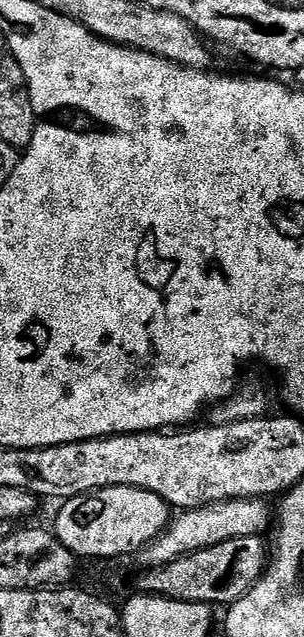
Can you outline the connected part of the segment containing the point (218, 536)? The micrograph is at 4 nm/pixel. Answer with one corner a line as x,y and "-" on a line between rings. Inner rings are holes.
244,497
243,499
226,499
225,501
219,501
217,503
211,503
210,505
204,505
198,509
186,509
184,511
178,512
176,516
170,520
169,525
166,527
162,533
155,538
149,545
146,545
144,549
140,550
139,558
141,557
141,566
142,570
153,569
155,566
166,565
167,563
179,559
180,557
185,557
189,553
194,553
195,551
203,551
207,547
215,547
215,543
227,543
227,539
247,539
248,537
260,537
266,531
265,528
270,528
271,525
271,509
269,513
270,502
268,500
259,498
259,497

